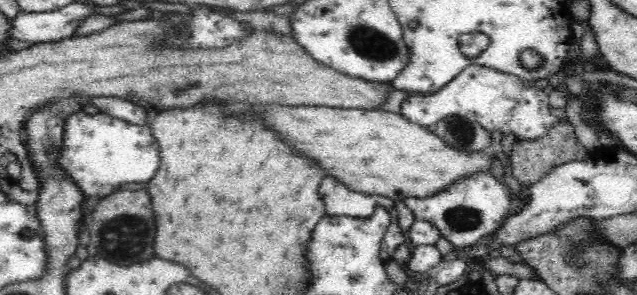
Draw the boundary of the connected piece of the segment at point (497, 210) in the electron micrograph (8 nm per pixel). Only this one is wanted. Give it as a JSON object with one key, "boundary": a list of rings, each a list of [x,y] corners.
{"boundary":[[[480,173],[451,184],[437,195],[428,198],[410,197],[404,202],[413,213],[414,220],[425,220],[434,224],[445,240],[462,248],[490,236],[499,228],[503,218],[521,214],[521,210],[531,202],[531,198],[523,198],[520,191],[512,197],[508,186],[496,180],[493,174]]]}

